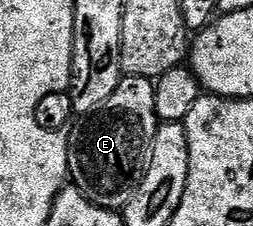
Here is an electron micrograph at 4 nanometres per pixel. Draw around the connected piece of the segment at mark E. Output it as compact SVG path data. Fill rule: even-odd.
M124 76L118 82L114 94L110 94L110 98L106 98L104 105L97 108L81 123L84 125L73 134L72 144L70 140L67 145L68 170L75 187L83 190L97 204L103 204L105 208L123 210L130 202L130 198L134 198L134 194L146 174L148 163L152 157L154 134L158 127L154 110L155 89L155 83L145 76Z

